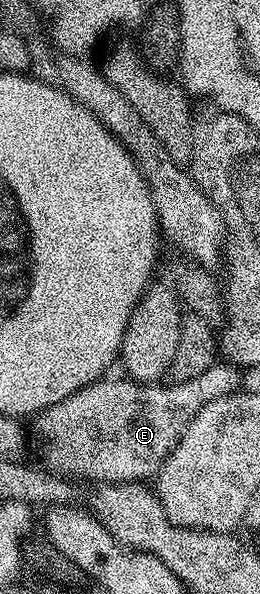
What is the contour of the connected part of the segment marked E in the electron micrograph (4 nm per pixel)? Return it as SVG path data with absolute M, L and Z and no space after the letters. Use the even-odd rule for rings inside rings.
M218 362L210 366L206 372L199 374L199 378L191 378L191 382L183 382L182 384L165 383L151 383L139 384L135 380L128 378L120 378L121 380L109 380L110 378L102 378L97 380L94 384L83 386L79 390L75 390L75 394L71 394L63 402L55 402L55 406L47 406L42 412L36 413L28 421L27 424L27 444L33 452L38 456L40 467L44 468L46 472L56 472L59 476L66 478L74 478L78 476L81 480L97 480L96 482L104 482L107 484L125 484L132 482L145 482L156 477L157 471L161 468L161 463L169 457L171 450L181 440L181 437L186 435L191 426L191 422L199 410L203 410L203 406L207 406L209 402L215 402L215 398L223 398L224 396L232 396L239 388L239 372L234 365L228 362Z

